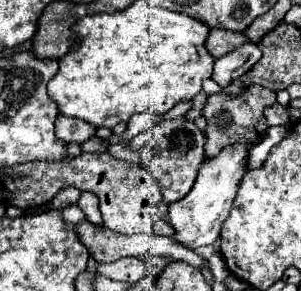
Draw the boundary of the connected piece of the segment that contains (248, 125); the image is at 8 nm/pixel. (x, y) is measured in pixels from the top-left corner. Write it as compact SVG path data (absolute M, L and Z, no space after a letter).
M247 87L245 91L241 91L241 95L227 95L223 91L209 95L207 105L203 107L203 115L207 117L207 129L205 129L205 155L213 157L217 155L223 147L233 145L237 141L249 139L253 143L257 143L259 139L265 137L267 133L267 123L263 117L263 109L267 105L275 103L275 93L265 89L265 87Z

